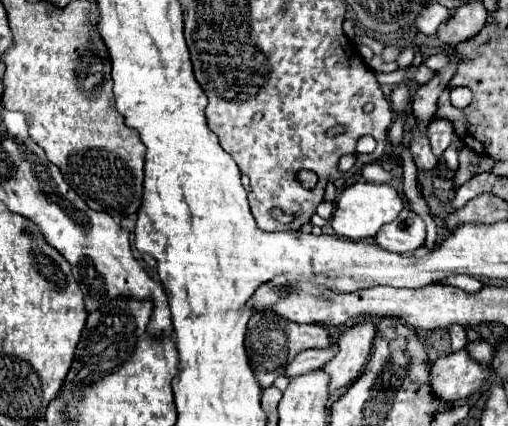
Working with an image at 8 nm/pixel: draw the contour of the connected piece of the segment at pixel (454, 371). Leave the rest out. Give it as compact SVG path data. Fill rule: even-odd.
M464 347L432 363L430 387L434 395L446 401L468 399L472 393L484 387L492 373L492 363L474 361L468 353L468 347Z

